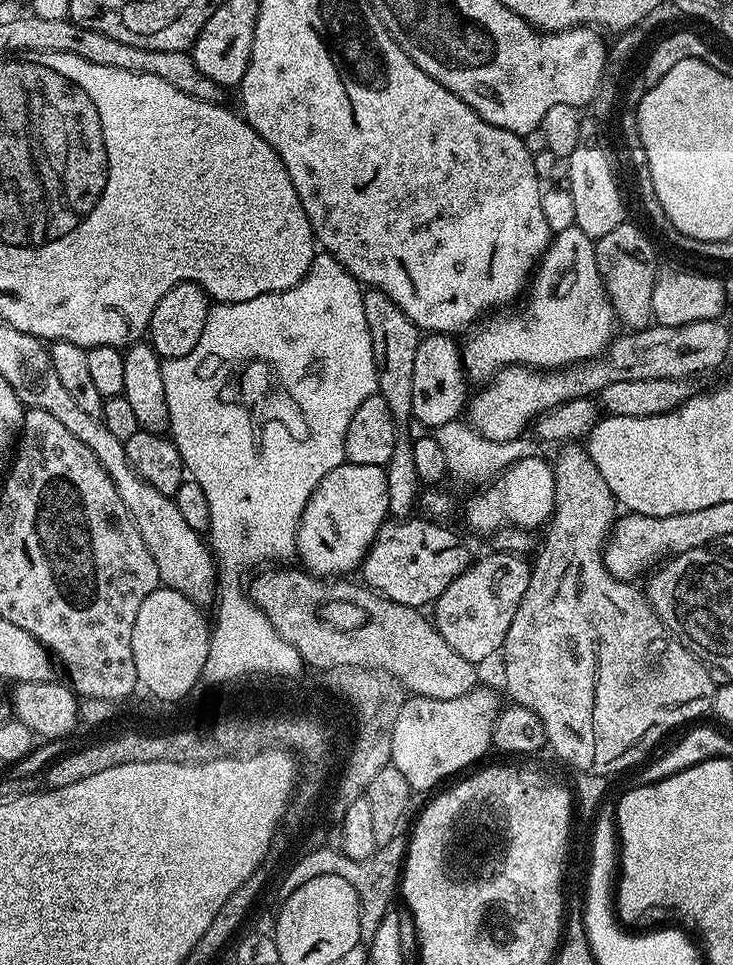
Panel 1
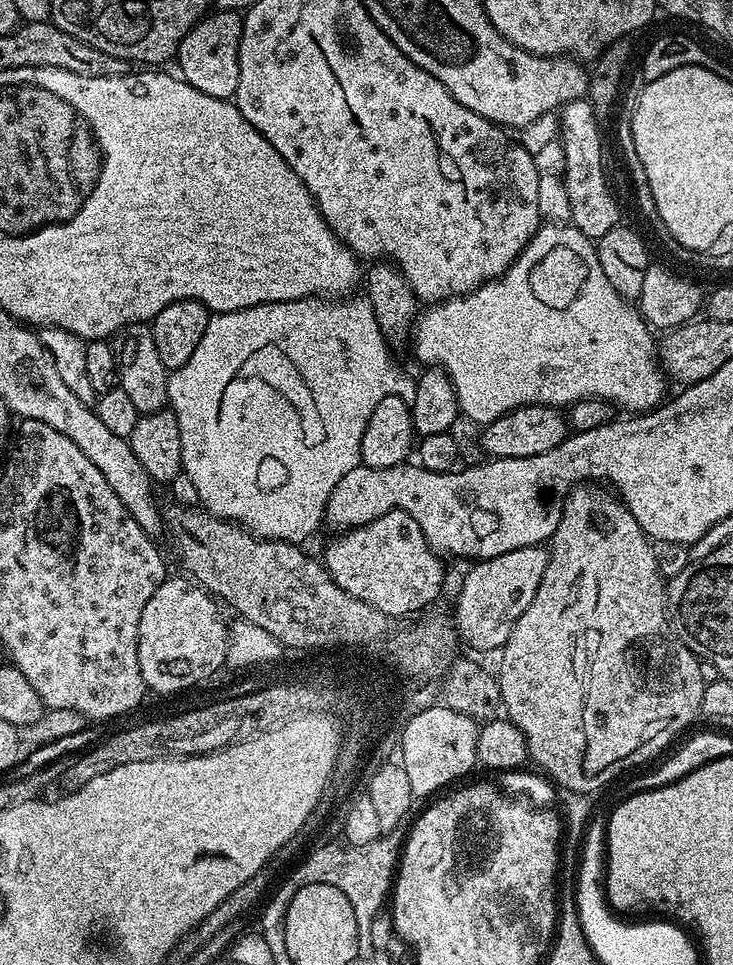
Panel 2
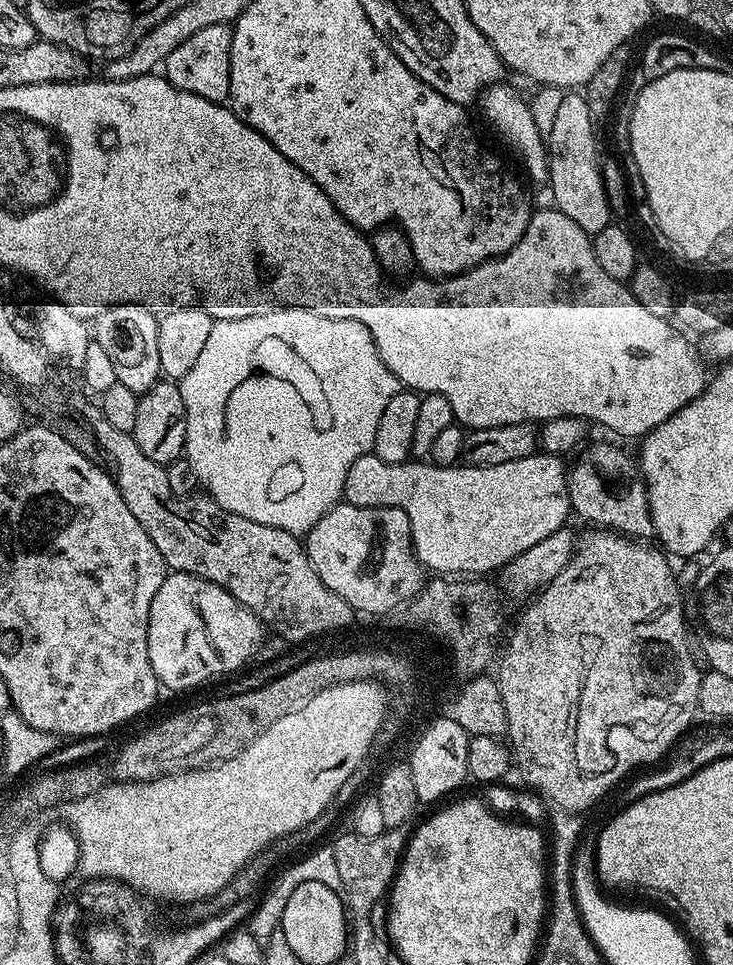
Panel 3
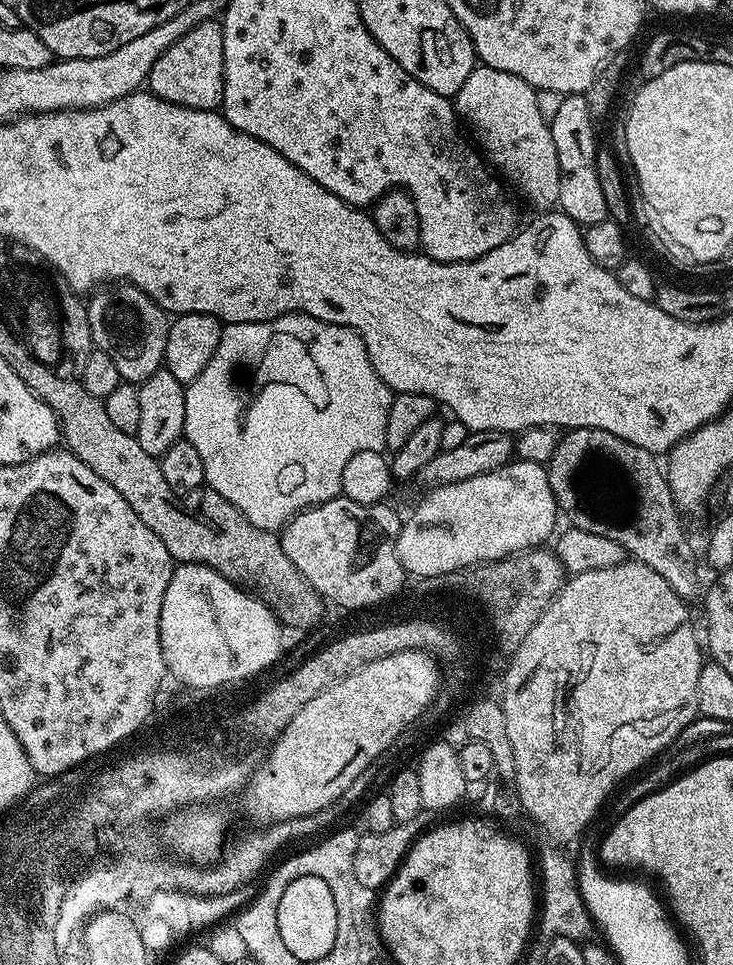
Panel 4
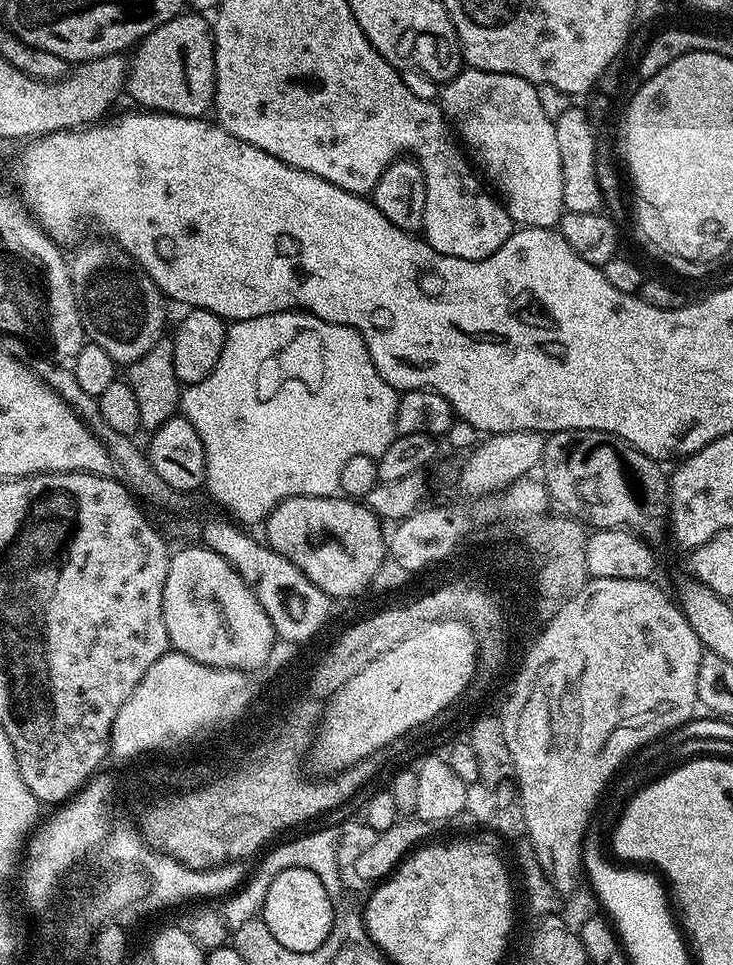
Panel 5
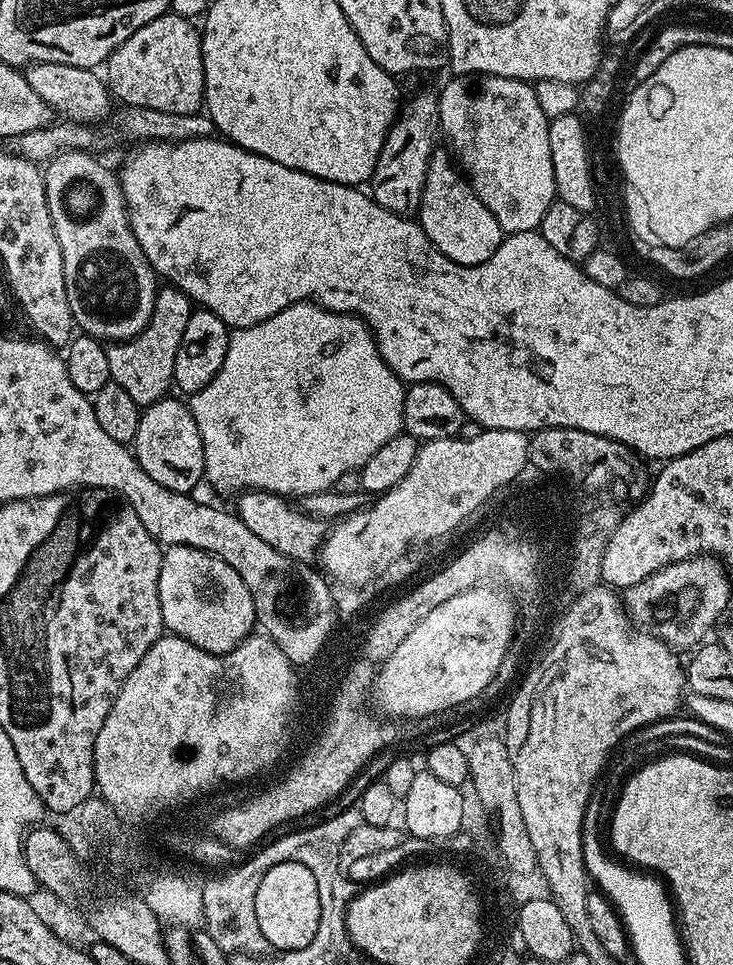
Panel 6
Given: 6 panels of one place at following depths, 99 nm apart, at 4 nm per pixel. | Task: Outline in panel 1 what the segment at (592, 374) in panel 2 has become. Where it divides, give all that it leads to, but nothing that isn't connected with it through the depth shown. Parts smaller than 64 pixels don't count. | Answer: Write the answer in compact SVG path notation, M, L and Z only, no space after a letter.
M576 227L557 232L549 240L548 248L530 277L523 300L520 312L497 311L481 319L463 337L464 371L468 373L469 381L487 382L507 364L563 370L569 364L593 360L614 339L612 327L617 327L618 321L598 274L595 243Z

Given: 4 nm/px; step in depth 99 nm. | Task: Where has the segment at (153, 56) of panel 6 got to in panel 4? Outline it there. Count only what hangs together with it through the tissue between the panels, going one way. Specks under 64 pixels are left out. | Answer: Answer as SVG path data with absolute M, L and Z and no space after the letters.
M219 19L203 20L191 28L178 42L170 46L156 61L146 81L147 91L172 104L182 104L187 108L207 108L216 110L224 103L224 25Z

